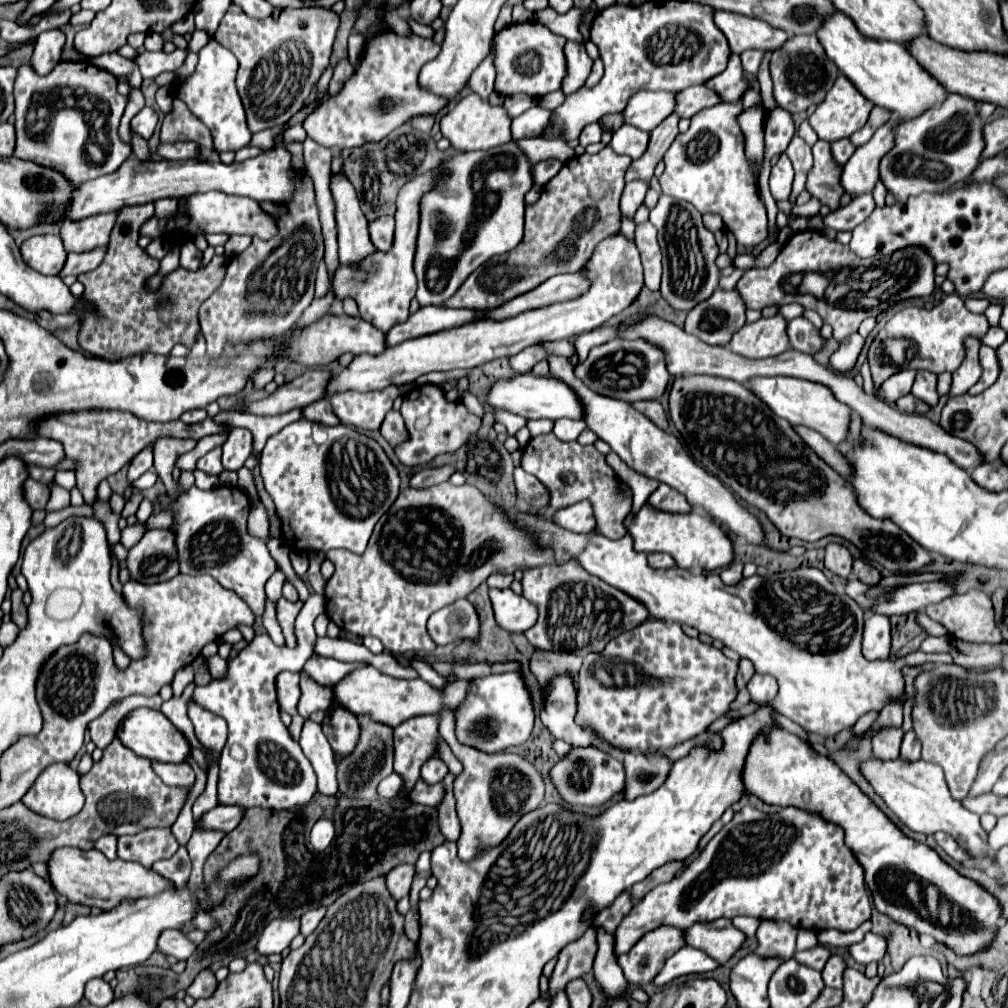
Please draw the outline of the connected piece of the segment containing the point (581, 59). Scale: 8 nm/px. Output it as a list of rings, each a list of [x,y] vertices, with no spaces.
[[[577,42],[565,44],[565,58],[567,58],[567,74],[561,84],[561,90],[565,92],[565,96],[569,96],[585,86],[585,80],[591,74],[593,60],[587,56],[585,46]]]

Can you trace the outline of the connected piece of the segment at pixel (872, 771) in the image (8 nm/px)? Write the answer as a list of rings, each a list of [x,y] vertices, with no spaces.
[[[871,758],[861,766],[865,778],[871,782],[875,792],[885,800],[885,804],[897,814],[897,818],[915,832],[935,834],[939,830],[951,834],[971,858],[989,858],[991,852],[987,848],[987,832],[983,830],[979,816],[965,810],[961,802],[953,800],[949,788],[943,778],[943,770],[937,764],[917,760],[913,764],[903,760],[881,762]]]

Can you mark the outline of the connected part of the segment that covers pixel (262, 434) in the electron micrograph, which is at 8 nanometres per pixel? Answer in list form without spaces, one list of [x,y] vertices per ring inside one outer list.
[[[291,410],[287,414],[269,416],[269,418],[259,418],[259,416],[245,414],[245,412],[229,411],[229,413],[220,412],[212,420],[216,423],[229,424],[232,427],[249,428],[253,432],[253,454],[257,454],[263,450],[267,438],[271,438],[281,428],[285,428],[287,424],[291,424],[299,418],[303,418],[303,410]]]

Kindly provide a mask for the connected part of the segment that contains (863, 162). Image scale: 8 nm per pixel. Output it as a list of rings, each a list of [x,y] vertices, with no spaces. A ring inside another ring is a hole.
[[[891,120],[881,126],[875,136],[855,150],[849,162],[841,172],[841,188],[851,196],[861,196],[865,192],[873,192],[879,180],[879,160],[885,152],[893,148],[893,126],[901,120]]]

